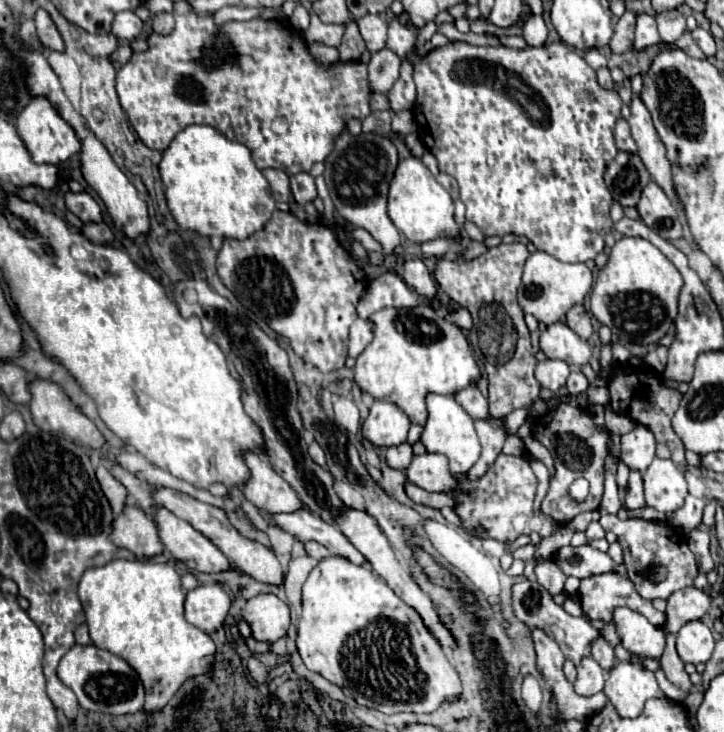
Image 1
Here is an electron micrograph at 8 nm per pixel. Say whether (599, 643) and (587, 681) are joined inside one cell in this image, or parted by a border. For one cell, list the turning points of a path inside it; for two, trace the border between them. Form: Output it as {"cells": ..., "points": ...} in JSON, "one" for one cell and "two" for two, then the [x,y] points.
{"cells":"two","points":[[591,655],[592,658],[594,658],[594,660],[596,660],[596,662],[598,662],[598,664],[600,664],[600,666],[606,672]]}

